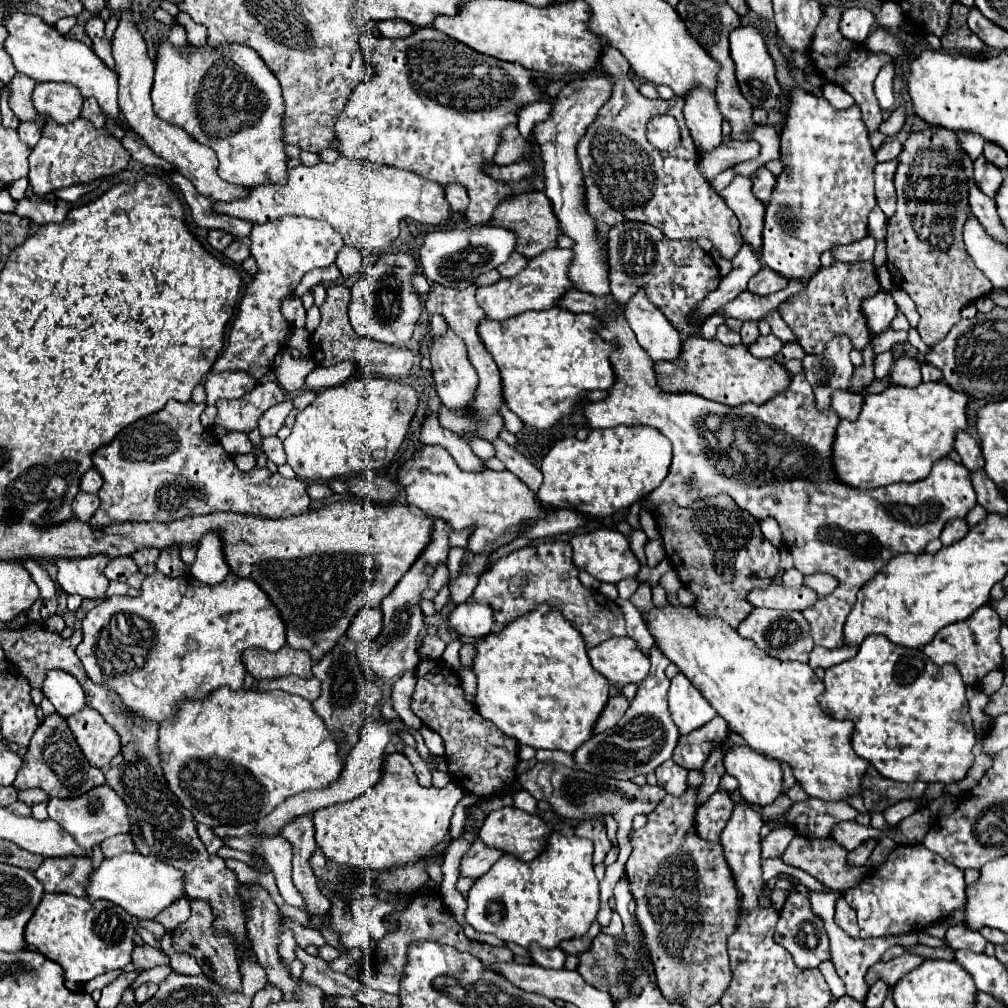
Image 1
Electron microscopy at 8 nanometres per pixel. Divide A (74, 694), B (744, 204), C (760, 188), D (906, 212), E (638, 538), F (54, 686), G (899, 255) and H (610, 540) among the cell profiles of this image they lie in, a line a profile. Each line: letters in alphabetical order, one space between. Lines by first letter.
A F
B
C
D G
E
H

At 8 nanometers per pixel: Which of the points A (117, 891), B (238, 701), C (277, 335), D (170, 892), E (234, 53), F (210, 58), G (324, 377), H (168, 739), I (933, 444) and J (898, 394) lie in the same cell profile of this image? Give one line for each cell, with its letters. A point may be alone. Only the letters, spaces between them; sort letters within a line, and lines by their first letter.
A D
B H
C
E F
G
I J

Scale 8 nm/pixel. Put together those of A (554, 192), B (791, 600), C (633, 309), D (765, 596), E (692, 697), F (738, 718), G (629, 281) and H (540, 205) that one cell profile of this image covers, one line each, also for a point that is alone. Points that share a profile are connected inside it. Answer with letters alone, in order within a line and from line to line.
A
B D
C
E
F
G
H

